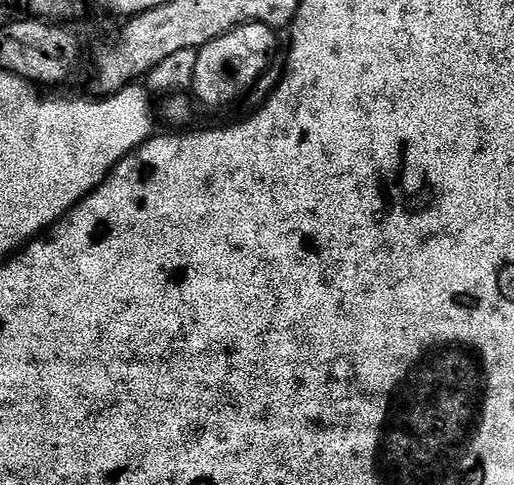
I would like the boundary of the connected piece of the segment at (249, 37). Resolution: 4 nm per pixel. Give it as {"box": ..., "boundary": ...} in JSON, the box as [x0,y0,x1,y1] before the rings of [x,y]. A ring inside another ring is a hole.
{"box":[191,25,277,109],"boundary":[[[241,25],[196,50],[197,62],[191,71],[191,93],[196,104],[209,109],[225,109],[241,92],[242,96],[274,60],[277,37],[267,25]]]}

